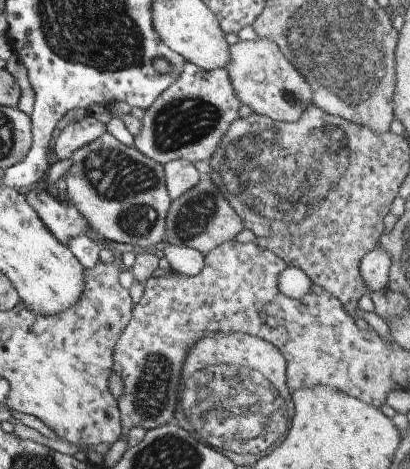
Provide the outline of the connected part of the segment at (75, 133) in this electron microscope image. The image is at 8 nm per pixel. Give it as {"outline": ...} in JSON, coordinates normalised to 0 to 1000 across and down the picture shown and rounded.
{"outline":[[[207,245],[198,258],[163,262],[129,305],[129,326],[141,341],[161,341],[193,313],[232,301],[256,284],[256,267],[227,247]]]}

